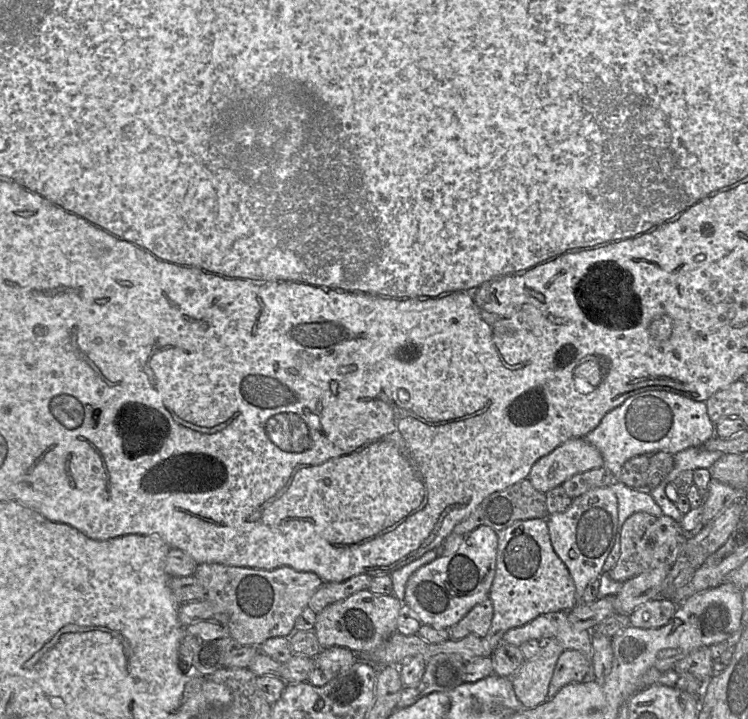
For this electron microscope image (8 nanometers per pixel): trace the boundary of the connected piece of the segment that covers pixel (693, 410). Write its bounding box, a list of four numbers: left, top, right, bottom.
[584,391,724,524]

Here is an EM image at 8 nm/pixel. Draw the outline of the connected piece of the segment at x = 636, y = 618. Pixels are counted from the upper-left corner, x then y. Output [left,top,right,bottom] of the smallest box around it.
[629,599,679,629]

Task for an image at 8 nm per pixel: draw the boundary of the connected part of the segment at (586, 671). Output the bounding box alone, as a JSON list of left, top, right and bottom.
[548,650,592,700]

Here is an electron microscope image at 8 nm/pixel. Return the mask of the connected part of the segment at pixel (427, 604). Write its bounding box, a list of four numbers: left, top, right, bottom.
[404,526,498,629]

